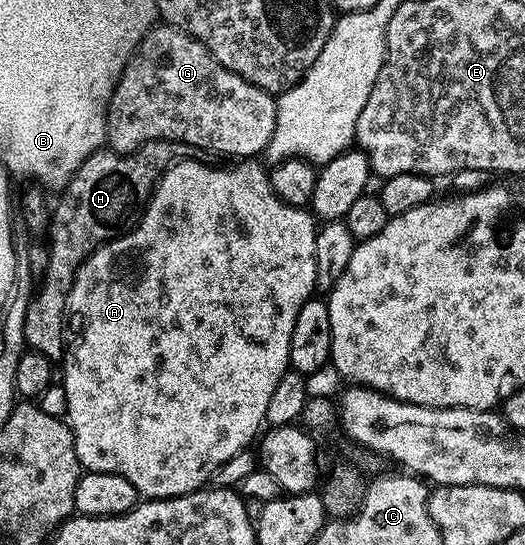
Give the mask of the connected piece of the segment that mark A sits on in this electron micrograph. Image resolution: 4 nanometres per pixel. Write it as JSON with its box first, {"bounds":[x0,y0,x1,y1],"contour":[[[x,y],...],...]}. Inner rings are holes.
{"bounds":[63,160,319,500],"contour":[[[178,160],[161,175],[141,221],[128,234],[96,250],[78,268],[69,293],[67,330],[77,339],[74,342],[72,339],[63,358],[63,385],[67,392],[67,425],[73,432],[77,461],[86,471],[111,472],[131,480],[138,495],[145,500],[178,498],[202,489],[224,462],[246,449],[249,441],[262,433],[267,403],[279,380],[283,380],[290,369],[289,349],[299,308],[315,294],[315,240],[319,226],[314,215],[308,209],[292,206],[275,196],[266,167],[260,161],[241,160],[230,170],[189,161],[193,160]]]}

